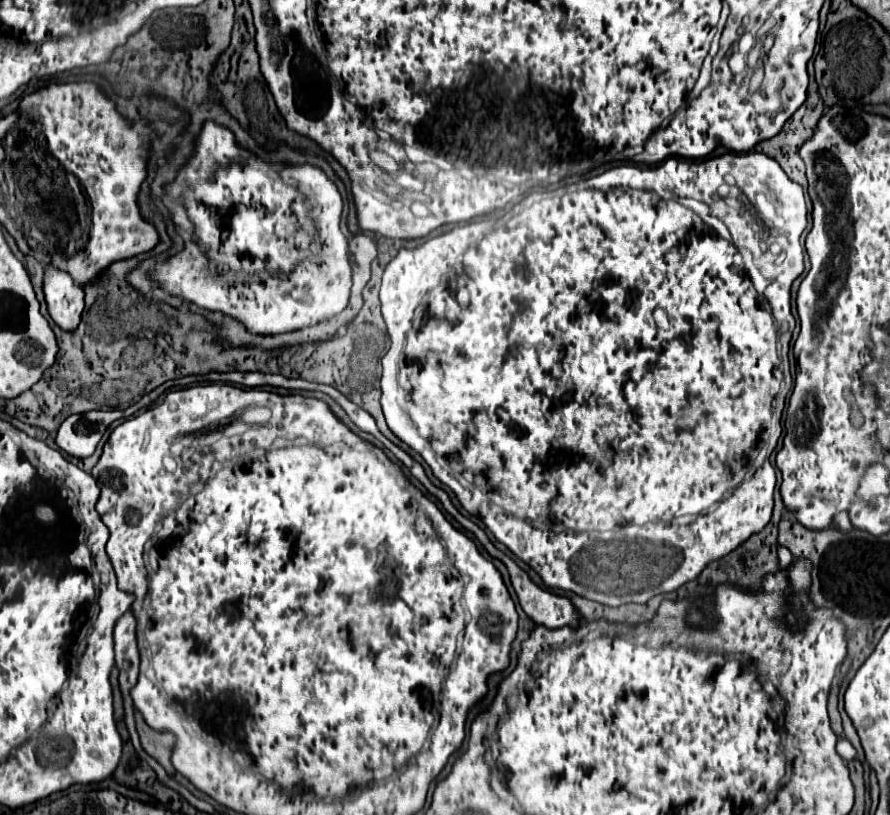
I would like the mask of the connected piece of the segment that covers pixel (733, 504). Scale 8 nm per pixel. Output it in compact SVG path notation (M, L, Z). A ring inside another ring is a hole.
M725 153L721 157L703 161L671 157L651 167L621 165L613 169L613 177L609 181L603 173L595 179L581 181L581 185L577 187L579 189L571 193L547 195L525 211L499 221L501 225L497 225L497 221L471 223L465 225L465 229L451 229L439 235L439 239L431 239L431 245L421 245L421 249L413 249L421 253L429 253L429 247L433 253L441 249L443 265L439 265L439 269L405 273L405 249L401 251L403 257L395 261L393 267L399 265L399 269L403 271L401 275L405 279L411 279L411 283L399 287L393 285L391 289L387 289L389 293L379 293L383 319L391 341L390 349L381 359L381 406L389 429L405 445L415 449L429 465L433 475L449 489L453 489L459 503L471 515L479 515L487 529L495 535L495 539L509 547L531 569L535 569L547 587L571 591L585 599L619 607L623 603L645 603L653 595L675 591L687 581L693 581L707 567L707 563L731 553L755 531L761 531L771 519L773 489L777 479L775 469L766 460L782 433L782 412L794 384L789 357L781 353L789 351L791 333L795 329L795 319L789 307L789 289L791 283L803 273L805 251L799 239L807 227L807 207L803 187L791 181L779 167L779 163L765 153ZM721 183L739 189L739 205L744 205L744 200L753 203L753 213L757 219L751 219L749 223L749 219L743 219L735 209L731 209L724 198L717 194ZM443 279L447 279L451 287L439 287ZM753 285L767 285L764 299ZM419 433L429 439L433 451L431 445L429 449L423 448L424 438ZM750 472L753 472L753 477L744 481L745 475ZM453 473L461 473L467 481ZM468 481L481 487L487 495L475 489ZM615 527L625 529L613 535L613 539L607 539L605 533L591 535L591 531L611 531Z

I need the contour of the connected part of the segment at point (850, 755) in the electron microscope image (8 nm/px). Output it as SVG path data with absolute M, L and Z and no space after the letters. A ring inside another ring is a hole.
M846 738L839 739L836 749L839 755L845 759L845 761L853 760L856 758L856 749Z

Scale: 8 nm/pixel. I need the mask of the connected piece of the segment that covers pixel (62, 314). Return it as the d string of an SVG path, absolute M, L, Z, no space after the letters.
M51 263L45 267L43 293L51 319L65 331L73 331L79 325L85 301L83 289L75 285L73 277Z

